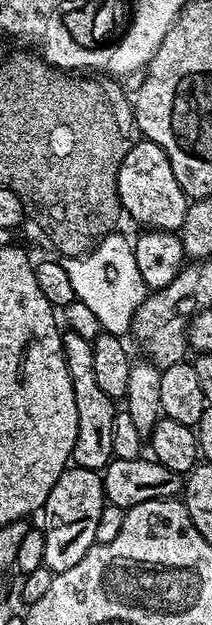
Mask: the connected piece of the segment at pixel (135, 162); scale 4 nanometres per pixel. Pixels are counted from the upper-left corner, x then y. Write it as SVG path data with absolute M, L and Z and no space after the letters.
M140 139L122 159L122 167L116 180L117 193L120 196L120 207L128 213L144 229L171 229L178 231L186 219L186 211L190 199L178 187L178 179L174 179L174 167L170 167L170 159L166 159L166 151L154 142Z

